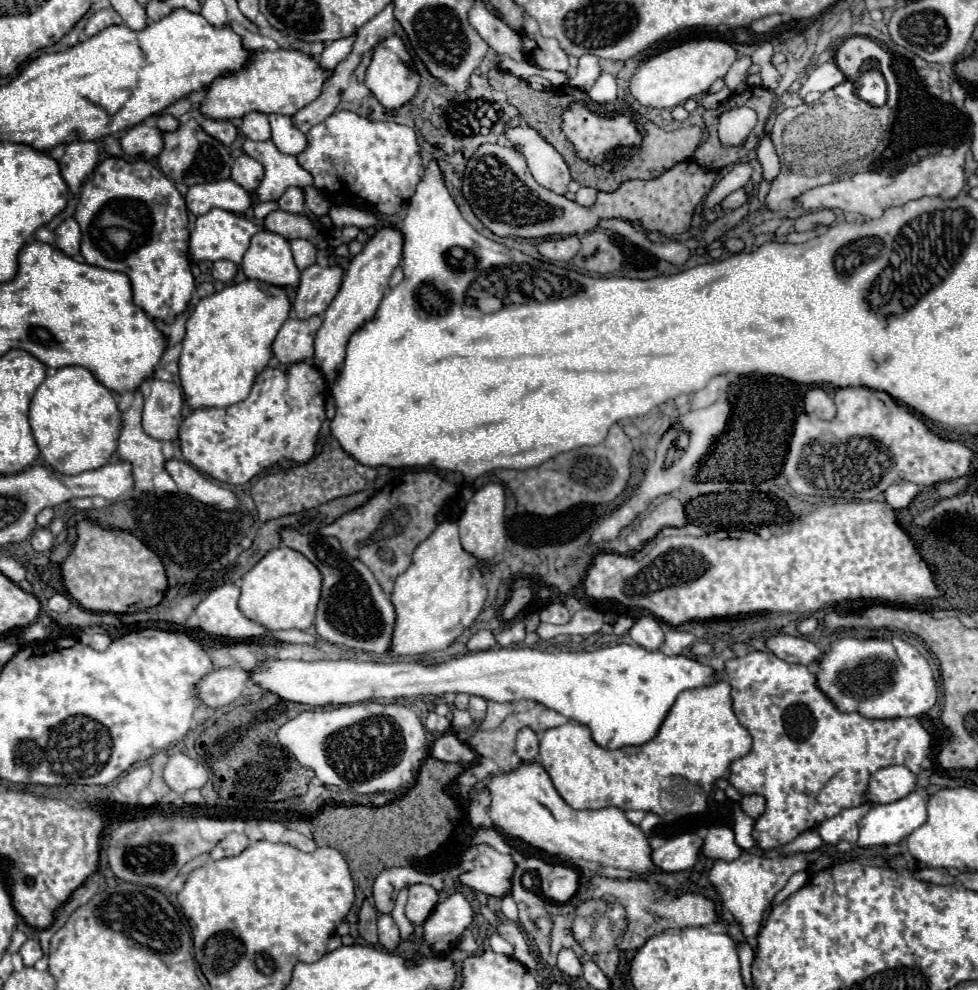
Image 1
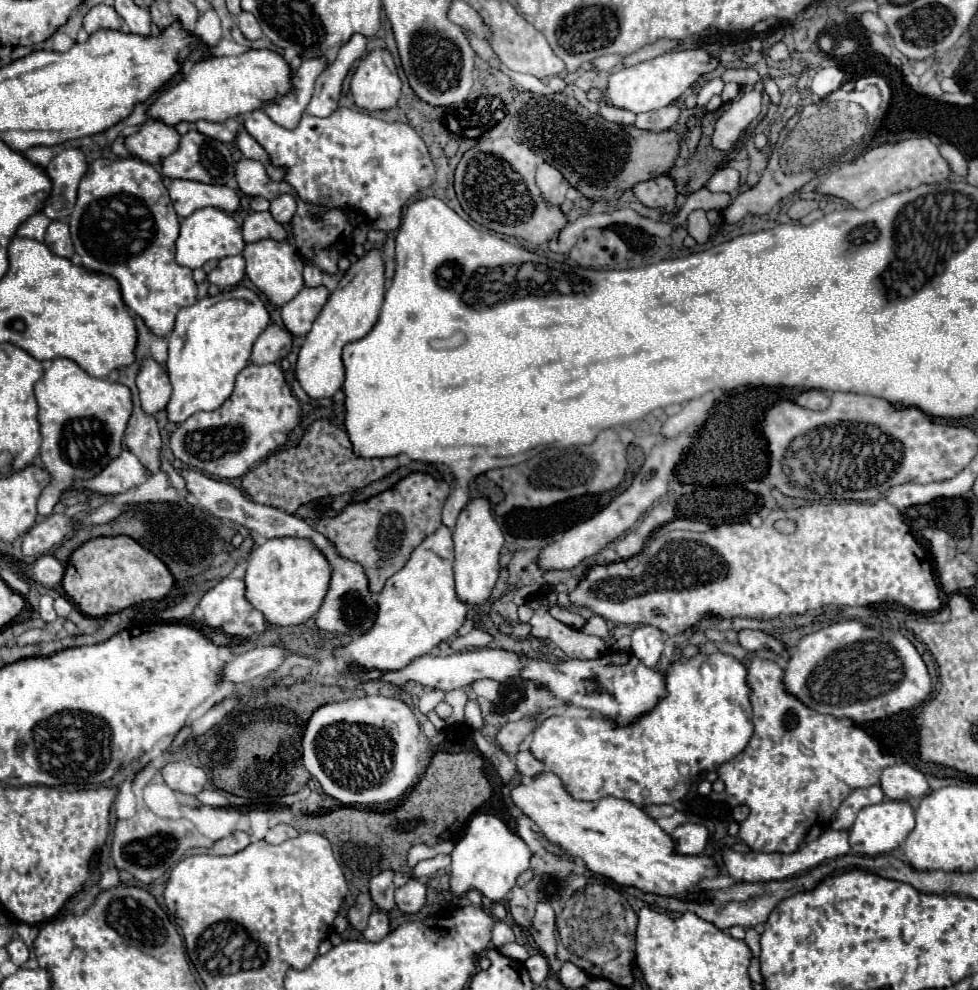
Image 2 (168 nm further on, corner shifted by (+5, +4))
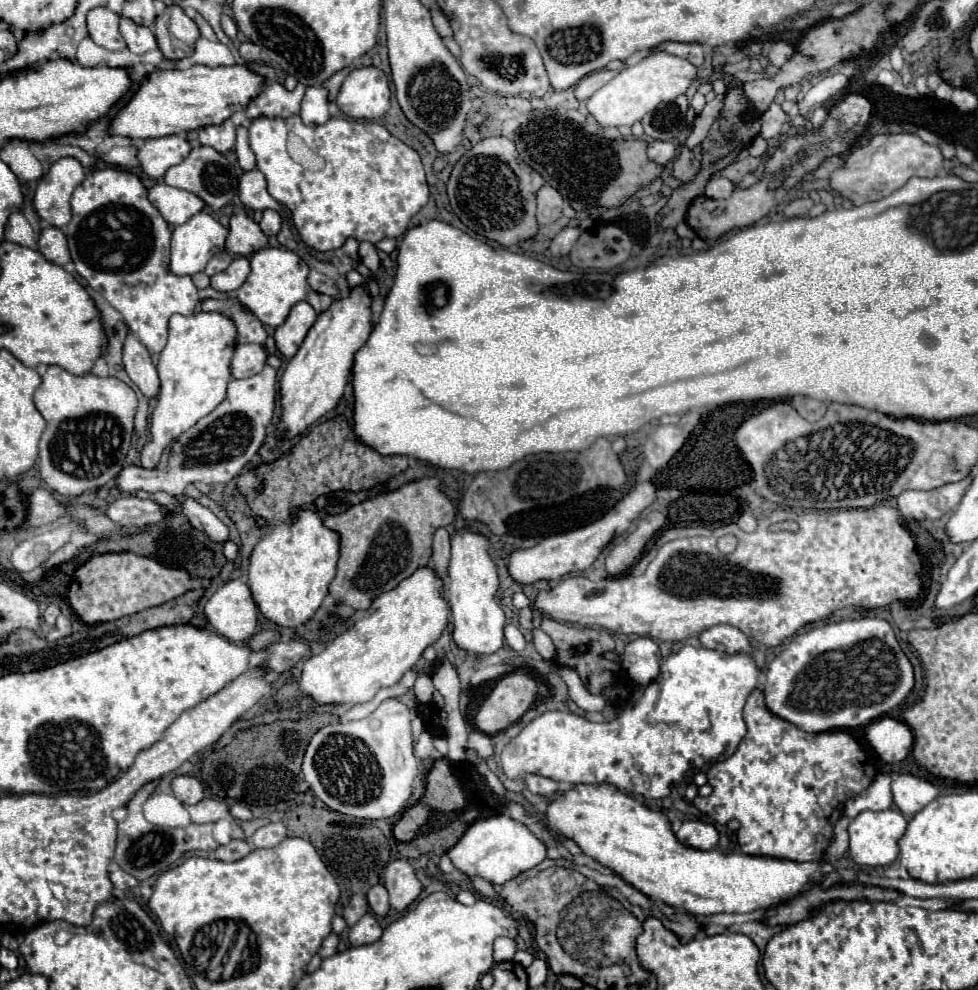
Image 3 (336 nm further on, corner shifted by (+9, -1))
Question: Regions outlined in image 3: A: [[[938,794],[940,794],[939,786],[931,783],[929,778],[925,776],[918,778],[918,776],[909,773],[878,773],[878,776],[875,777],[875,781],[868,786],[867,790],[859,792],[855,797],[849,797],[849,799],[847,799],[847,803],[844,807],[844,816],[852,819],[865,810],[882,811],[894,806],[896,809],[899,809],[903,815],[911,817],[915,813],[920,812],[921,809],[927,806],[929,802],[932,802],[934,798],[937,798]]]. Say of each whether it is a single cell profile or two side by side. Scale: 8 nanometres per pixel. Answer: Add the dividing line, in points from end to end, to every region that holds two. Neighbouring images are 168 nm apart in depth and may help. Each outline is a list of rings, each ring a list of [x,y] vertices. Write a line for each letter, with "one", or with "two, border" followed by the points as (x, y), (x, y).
A: two, border (891, 774), (890, 791), (893, 805)

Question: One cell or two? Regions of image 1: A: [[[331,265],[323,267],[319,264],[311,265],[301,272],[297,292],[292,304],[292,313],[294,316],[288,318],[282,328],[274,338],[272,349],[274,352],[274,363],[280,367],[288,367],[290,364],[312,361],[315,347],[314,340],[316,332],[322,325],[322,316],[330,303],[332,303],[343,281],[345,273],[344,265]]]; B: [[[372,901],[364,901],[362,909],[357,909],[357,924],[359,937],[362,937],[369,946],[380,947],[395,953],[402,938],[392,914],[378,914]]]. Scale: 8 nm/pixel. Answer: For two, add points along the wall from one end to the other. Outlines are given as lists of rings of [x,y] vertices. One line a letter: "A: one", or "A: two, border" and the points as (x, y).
A: two, border (293, 316), (307, 318), (313, 314), (318, 314), (321, 317)
B: two, border (379, 914), (376, 922), (379, 946)

